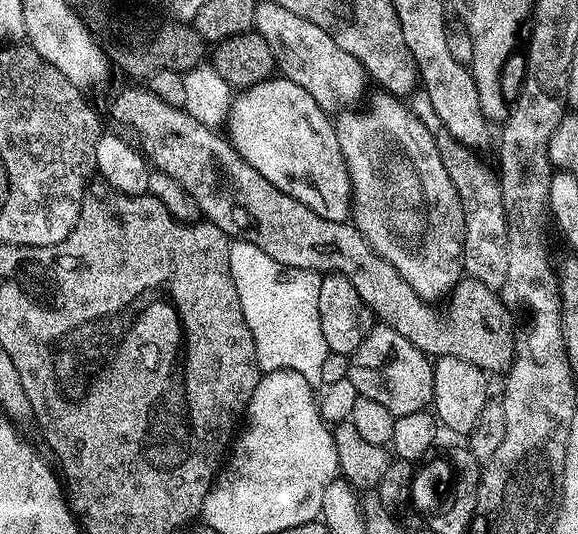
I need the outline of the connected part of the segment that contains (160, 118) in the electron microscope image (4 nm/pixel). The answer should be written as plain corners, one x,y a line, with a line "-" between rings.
131,86
135,87
123,88
112,99
112,119
124,128
121,128
124,132
129,131
128,136
154,170
169,173
173,181
179,182
187,193
192,194
193,201
197,201
199,206
200,216
206,222
217,225
217,229
221,229
221,233
225,233
228,240
257,245
257,249
269,253
269,257
273,257
273,261
277,261
282,268
296,267
306,271
344,275
382,326
401,333
405,341
421,349
428,357
461,357
461,361
469,361
469,365
477,365
488,373
507,373
512,370
517,354
517,327
511,312
503,306
503,300
492,288
485,287
470,277
460,278
449,292
446,300
448,303
443,308
437,307
439,305
434,302
421,298
413,285
409,285
409,281
405,281
405,277
401,277
401,273
397,273
397,269
389,265
385,257
381,257
371,248
369,241
359,232
354,222
338,223
313,213
311,209
265,181
265,177
261,177
261,173
257,173
257,169
253,169
249,161
241,158
228,140
226,143
219,135
220,132
202,125
186,108
166,104
149,87

